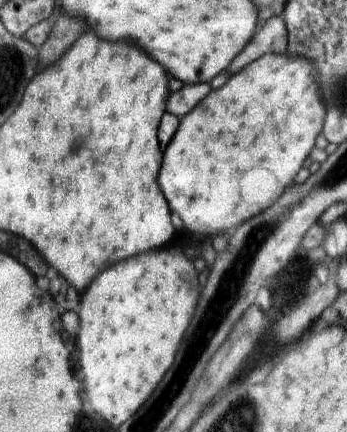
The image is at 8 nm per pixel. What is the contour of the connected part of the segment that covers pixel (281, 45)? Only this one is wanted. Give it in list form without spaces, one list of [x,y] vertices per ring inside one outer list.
[[[272,16],[263,23],[260,31],[255,32],[244,47],[244,51],[232,61],[232,67],[228,67],[228,71],[238,73],[242,67],[246,67],[248,63],[267,53],[276,53],[276,55],[287,53],[287,37],[283,18]]]

